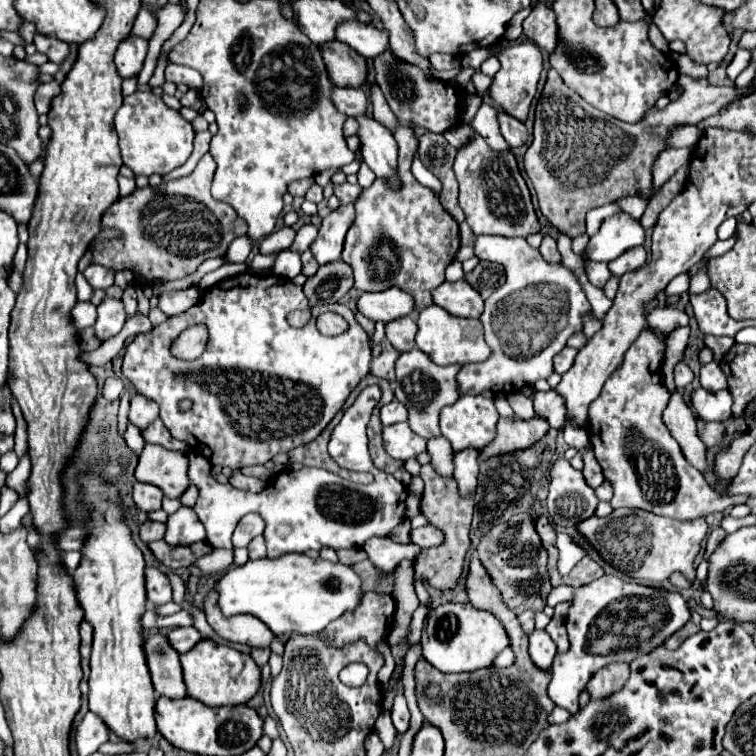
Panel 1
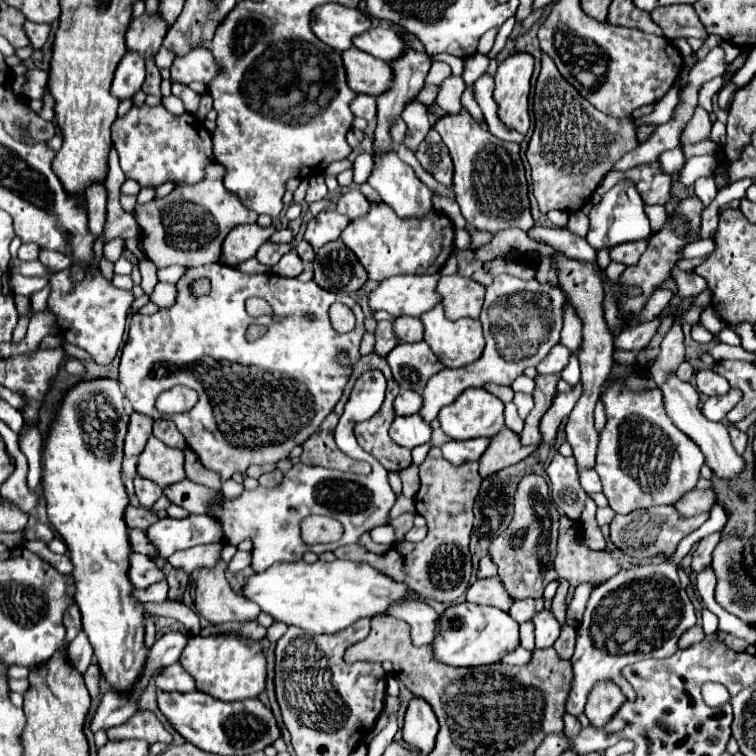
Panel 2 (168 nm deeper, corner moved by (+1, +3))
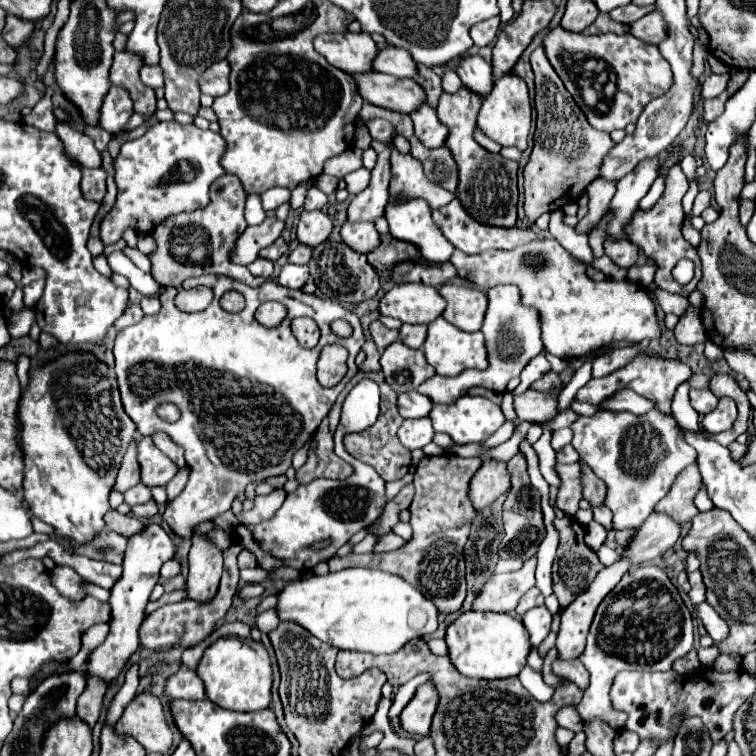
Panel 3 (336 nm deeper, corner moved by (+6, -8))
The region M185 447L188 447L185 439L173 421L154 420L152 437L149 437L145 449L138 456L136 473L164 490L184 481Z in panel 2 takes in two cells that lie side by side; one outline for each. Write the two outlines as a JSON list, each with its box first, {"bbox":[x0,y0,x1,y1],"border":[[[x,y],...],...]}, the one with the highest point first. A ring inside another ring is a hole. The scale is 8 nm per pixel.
[{"bbox":[152,419,188,450],"border":[[[169,419],[154,420],[152,436],[157,437],[157,440],[163,441],[165,445],[174,449],[184,450],[185,447],[188,447],[182,433]]]},{"bbox":[136,437,186,490],"border":[[[149,437],[138,458],[136,473],[161,489],[165,490],[186,478],[184,450],[168,447],[157,437]]]}]

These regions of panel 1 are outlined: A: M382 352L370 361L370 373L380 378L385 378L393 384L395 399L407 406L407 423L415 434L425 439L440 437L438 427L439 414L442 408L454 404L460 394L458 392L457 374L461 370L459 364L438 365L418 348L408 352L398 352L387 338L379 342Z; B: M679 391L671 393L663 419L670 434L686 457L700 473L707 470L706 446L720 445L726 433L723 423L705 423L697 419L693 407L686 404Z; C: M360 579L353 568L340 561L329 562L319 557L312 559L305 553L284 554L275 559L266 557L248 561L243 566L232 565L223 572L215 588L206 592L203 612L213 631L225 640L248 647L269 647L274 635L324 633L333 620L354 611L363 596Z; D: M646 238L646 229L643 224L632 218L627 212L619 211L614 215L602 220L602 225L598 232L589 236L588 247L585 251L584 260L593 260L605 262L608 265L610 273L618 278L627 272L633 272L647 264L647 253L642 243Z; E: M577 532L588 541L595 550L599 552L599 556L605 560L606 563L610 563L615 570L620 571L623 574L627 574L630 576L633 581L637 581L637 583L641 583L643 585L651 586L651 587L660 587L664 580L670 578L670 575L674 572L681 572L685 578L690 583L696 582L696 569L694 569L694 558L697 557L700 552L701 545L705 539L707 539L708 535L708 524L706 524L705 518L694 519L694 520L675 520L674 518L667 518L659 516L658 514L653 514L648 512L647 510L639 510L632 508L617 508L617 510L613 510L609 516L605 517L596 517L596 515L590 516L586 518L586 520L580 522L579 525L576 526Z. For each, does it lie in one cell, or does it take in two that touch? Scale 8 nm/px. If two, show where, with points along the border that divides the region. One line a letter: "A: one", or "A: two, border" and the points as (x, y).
A: two, border (401, 353), (394, 362), (395, 380), (393, 385)
B: two, border (697, 419), (698, 436), (706, 445)
C: two, border (214, 588), (218, 595), (217, 606), (223, 615), (251, 614), (257, 617), (274, 634)
D: two, border (641, 245), (626, 249), (607, 263)
E: one

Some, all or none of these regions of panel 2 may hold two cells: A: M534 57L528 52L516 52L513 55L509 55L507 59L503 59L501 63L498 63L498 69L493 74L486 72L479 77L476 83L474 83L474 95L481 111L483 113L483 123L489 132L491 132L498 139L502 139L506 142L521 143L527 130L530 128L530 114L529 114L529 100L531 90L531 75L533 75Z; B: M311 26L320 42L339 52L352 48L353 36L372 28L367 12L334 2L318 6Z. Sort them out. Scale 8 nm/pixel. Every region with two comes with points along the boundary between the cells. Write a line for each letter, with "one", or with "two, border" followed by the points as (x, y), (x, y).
A: two, border (493, 74), (492, 96), (497, 106), (499, 119), (506, 126), (515, 128), (524, 135)
B: one

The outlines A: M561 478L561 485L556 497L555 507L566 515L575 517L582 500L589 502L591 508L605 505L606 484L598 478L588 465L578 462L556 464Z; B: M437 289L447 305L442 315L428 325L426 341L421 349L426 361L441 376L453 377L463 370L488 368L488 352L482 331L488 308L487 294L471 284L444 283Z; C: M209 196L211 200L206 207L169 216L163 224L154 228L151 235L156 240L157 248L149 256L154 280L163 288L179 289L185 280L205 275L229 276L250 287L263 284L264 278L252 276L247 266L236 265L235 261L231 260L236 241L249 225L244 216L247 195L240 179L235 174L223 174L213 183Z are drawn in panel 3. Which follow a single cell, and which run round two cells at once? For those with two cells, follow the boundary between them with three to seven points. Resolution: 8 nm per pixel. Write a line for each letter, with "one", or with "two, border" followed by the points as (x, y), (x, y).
A: two, border (581, 464), (580, 476), (582, 479), (581, 491), (583, 499)
B: two, border (440, 315), (466, 331), (481, 330)
C: one

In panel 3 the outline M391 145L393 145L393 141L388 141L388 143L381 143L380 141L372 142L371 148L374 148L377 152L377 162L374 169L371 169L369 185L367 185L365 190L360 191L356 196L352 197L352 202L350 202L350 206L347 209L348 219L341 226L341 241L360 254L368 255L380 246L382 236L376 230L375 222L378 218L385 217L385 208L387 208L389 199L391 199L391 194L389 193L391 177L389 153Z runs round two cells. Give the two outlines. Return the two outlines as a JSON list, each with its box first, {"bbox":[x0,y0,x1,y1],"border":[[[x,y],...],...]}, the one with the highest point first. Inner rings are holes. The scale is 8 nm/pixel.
[{"bbox":[347,141,393,223],"border":[[[393,141],[372,142],[371,148],[377,152],[377,162],[374,169],[371,169],[367,188],[352,197],[347,209],[349,223],[375,223],[378,218],[385,217],[385,208],[391,199],[389,193],[391,145]]]},{"bbox":[341,223,381,255],"border":[[[349,223],[341,226],[341,241],[360,254],[368,255],[380,246],[381,234],[375,223]]]}]

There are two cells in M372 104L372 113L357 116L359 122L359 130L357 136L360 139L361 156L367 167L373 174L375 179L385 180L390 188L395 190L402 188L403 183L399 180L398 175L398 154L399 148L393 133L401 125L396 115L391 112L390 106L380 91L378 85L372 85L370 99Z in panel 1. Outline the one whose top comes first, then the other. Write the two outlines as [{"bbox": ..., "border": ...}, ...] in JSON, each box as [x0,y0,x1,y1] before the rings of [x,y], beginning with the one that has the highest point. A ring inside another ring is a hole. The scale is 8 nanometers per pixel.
[{"bbox":[370,85,401,133],"border":[[[372,85],[370,99],[372,104],[372,117],[377,120],[382,126],[388,128],[390,132],[395,133],[396,129],[401,125],[396,115],[391,112],[390,106],[380,91],[378,85]]]},{"bbox":[357,114,402,188],"border":[[[371,114],[357,116],[361,156],[375,179],[385,180],[390,188],[402,188],[398,175],[399,148],[394,135],[388,128],[374,120]]]}]

